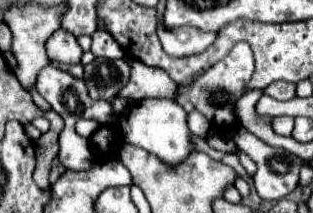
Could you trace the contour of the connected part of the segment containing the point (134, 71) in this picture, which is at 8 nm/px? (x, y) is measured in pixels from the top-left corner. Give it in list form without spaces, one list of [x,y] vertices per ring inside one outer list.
[[[125,57],[125,61],[131,65],[131,79],[117,93],[117,97],[125,97],[127,101],[139,101],[145,97],[167,97],[167,99],[177,97],[177,93],[179,93],[177,85],[169,79],[169,75],[165,71],[147,67],[137,59]]]

